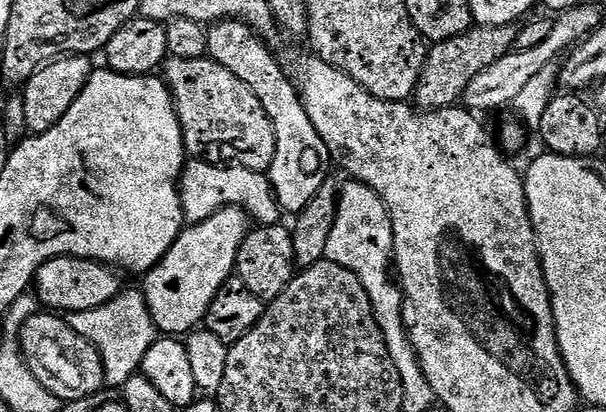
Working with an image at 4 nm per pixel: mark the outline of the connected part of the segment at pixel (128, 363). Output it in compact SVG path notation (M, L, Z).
M122 290L110 302L106 302L106 306L70 312L66 319L70 327L97 348L105 368L104 383L108 386L123 386L130 377L137 375L146 358L146 350L150 350L150 346L158 338L156 323L150 314L143 291L140 290Z

